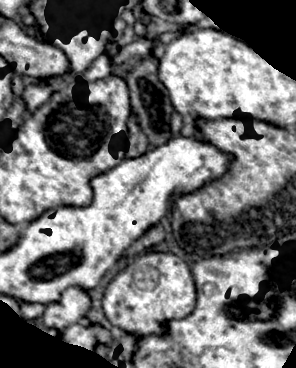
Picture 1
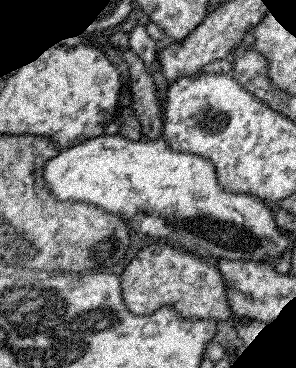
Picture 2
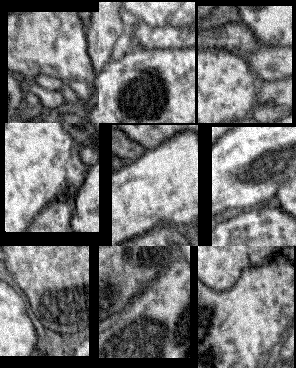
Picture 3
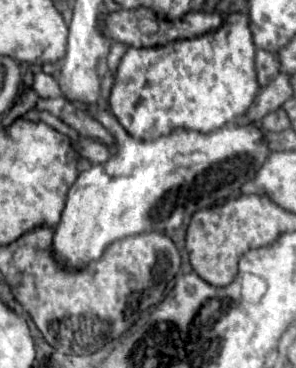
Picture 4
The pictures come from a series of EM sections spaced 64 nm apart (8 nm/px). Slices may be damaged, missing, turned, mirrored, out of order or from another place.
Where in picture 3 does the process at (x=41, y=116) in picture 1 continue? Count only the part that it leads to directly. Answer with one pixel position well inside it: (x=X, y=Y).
(x=190, y=90)

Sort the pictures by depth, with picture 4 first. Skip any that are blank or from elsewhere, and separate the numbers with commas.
4, 2, 3, 1

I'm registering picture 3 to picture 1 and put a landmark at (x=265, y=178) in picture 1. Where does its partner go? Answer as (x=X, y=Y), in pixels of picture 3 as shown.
(x=66, y=266)

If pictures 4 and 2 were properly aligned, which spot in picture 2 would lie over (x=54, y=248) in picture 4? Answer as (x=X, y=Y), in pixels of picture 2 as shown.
(x=36, y=165)

